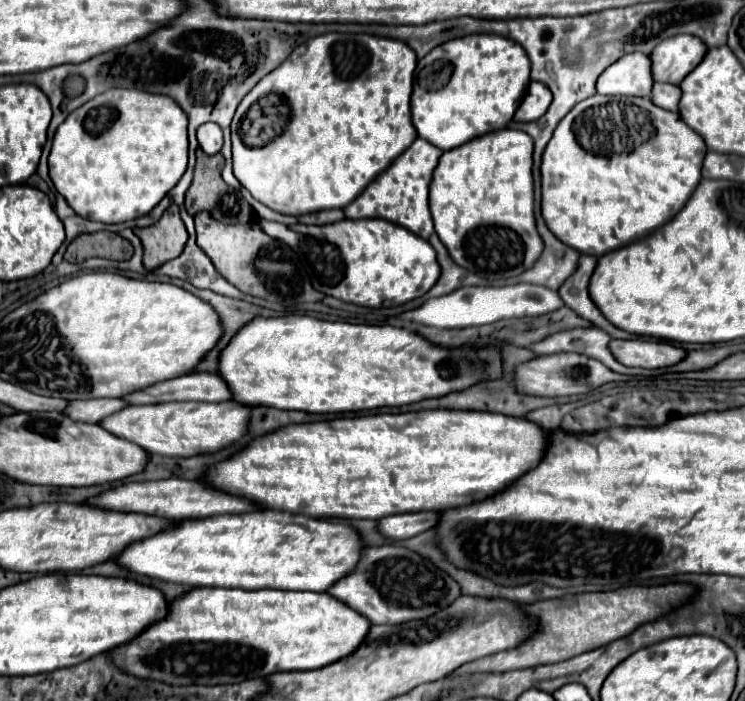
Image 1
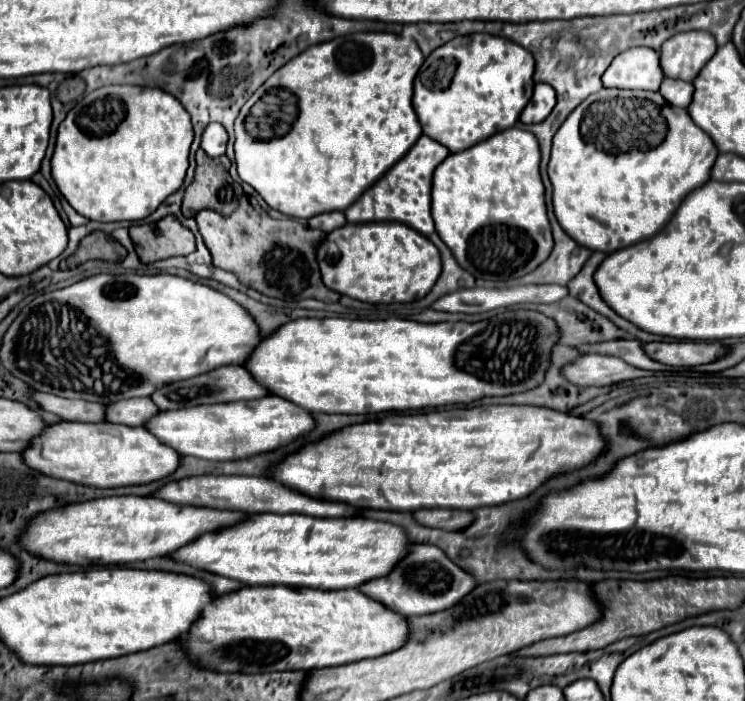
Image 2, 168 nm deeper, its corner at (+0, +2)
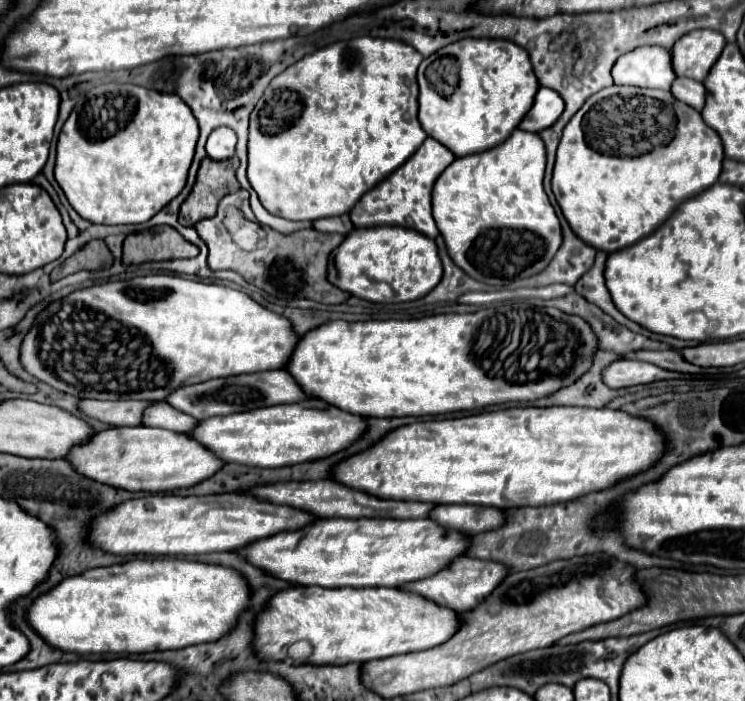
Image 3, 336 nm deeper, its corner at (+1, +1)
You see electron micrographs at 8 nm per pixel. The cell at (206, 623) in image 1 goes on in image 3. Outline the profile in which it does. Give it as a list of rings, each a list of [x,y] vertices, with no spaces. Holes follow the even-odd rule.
[[[296,586],[278,592],[270,602],[266,612],[256,618],[256,638],[254,650],[262,660],[286,660],[286,650],[298,640],[308,640],[312,644],[310,664],[350,664],[350,662],[370,662],[394,654],[428,650],[430,646],[442,644],[454,630],[458,630],[458,614],[446,606],[414,594],[402,588],[318,588],[318,586]]]

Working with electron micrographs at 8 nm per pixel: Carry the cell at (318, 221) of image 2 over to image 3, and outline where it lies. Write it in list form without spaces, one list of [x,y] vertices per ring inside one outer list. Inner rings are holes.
[[[344,214],[344,216],[320,218],[320,220],[314,222],[314,228],[316,228],[318,232],[328,232],[328,234],[334,234],[334,232],[338,232],[338,234],[348,234],[354,226],[352,226],[348,214]]]

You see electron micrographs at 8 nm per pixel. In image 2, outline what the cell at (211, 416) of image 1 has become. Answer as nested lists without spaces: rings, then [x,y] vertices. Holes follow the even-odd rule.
[[[275,395],[227,405],[197,405],[191,409],[159,411],[157,417],[151,417],[145,425],[149,433],[179,455],[193,455],[209,461],[231,461],[273,451],[279,445],[291,443],[297,435],[303,435],[311,427],[313,419],[307,409]]]

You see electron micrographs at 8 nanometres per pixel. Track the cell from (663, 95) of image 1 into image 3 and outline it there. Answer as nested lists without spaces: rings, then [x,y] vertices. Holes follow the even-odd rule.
[[[676,78],[674,84],[672,84],[672,94],[680,102],[684,102],[684,104],[696,108],[696,110],[702,110],[704,104],[706,104],[704,84],[698,82],[698,80],[692,80],[692,78]]]

